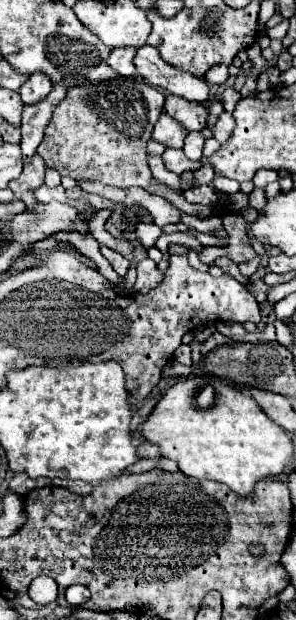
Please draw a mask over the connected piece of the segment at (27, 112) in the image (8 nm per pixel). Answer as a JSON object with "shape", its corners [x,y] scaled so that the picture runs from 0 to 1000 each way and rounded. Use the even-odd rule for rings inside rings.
{"shape":[[[189,137],[176,140],[169,156],[155,156],[155,163],[135,163],[128,169],[108,169],[108,173],[81,173],[74,202],[68,202],[74,208],[68,234],[74,234],[81,260],[101,260],[108,250],[122,247],[128,234],[149,224],[149,208],[162,205],[182,185],[182,176],[216,160],[216,153],[223,153],[223,144],[209,144],[209,137]]]}

